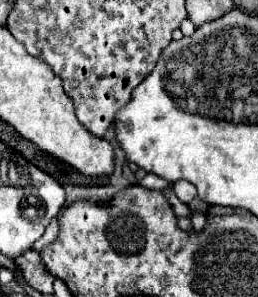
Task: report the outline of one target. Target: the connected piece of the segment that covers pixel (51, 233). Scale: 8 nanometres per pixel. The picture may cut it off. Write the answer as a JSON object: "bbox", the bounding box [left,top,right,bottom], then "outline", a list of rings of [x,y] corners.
{"bbox":[33,218,59,250],"outline":[[[57,218],[55,220],[51,220],[51,224],[45,228],[45,232],[43,232],[43,236],[35,242],[35,246],[33,246],[33,250],[41,250],[43,246],[47,246],[47,244],[51,244],[55,238],[57,238],[57,232],[59,232],[59,224],[57,224]]]}

